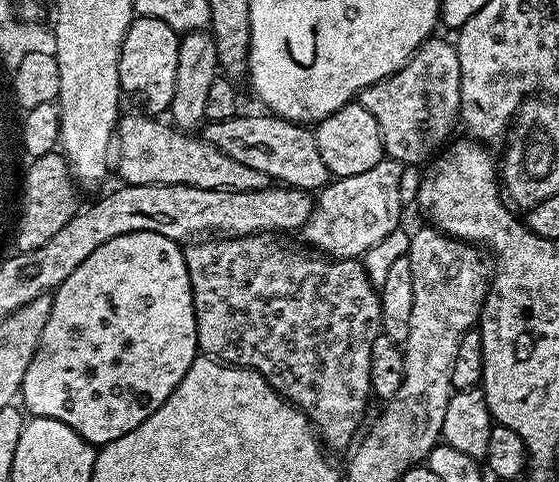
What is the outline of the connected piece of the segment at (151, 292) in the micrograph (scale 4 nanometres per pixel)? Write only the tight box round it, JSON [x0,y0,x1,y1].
[19,231,199,447]

